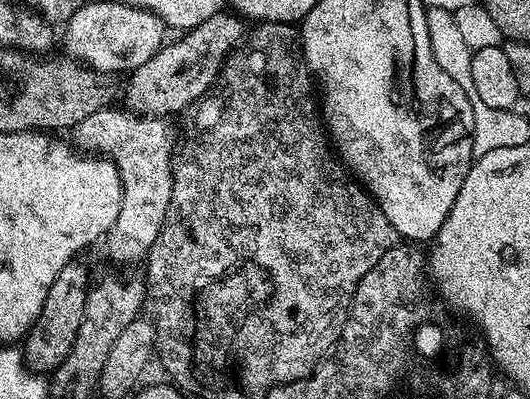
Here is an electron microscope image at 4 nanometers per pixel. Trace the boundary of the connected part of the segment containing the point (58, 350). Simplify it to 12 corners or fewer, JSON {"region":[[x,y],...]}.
{"region":[[72,260],[50,286],[22,351],[51,374],[86,310],[88,268]]}

